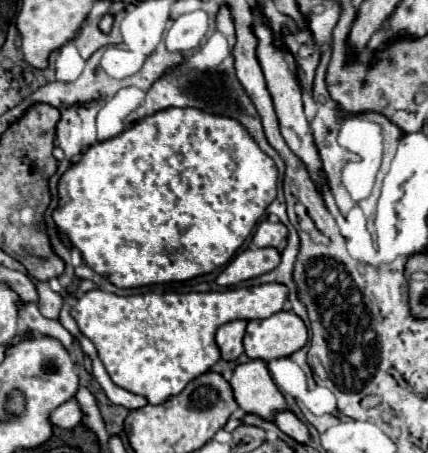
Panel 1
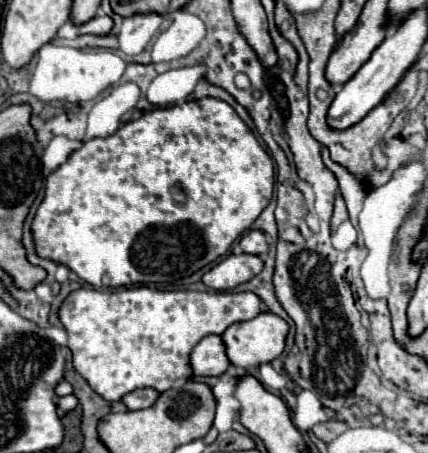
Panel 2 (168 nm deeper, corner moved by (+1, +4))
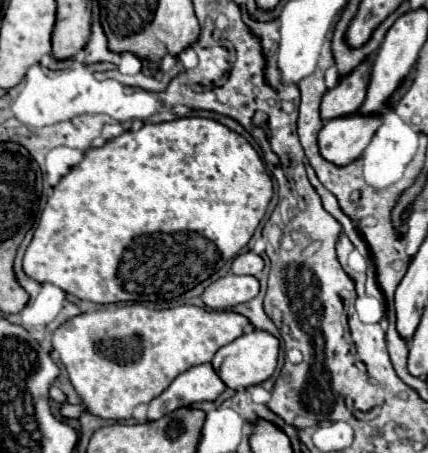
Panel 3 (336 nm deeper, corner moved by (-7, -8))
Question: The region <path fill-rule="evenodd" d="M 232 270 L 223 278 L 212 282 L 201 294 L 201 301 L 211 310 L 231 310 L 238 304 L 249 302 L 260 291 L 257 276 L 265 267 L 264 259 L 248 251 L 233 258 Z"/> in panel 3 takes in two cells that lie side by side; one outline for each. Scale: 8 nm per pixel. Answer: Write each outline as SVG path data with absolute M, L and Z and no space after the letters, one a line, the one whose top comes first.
M248 251L246 253L238 253L233 258L231 266L232 270L229 273L257 277L262 272L262 269L265 268L265 263L260 255L253 251Z
M228 273L223 278L219 278L212 282L201 294L201 301L206 305L207 309L211 310L231 310L238 304L249 302L255 298L260 291L260 283L257 277L247 275L237 275Z

